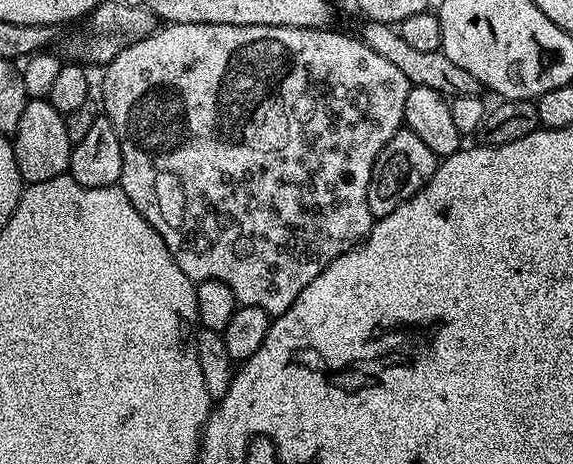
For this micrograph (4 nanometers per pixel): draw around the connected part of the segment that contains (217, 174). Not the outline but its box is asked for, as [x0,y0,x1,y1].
[99,23,411,315]

